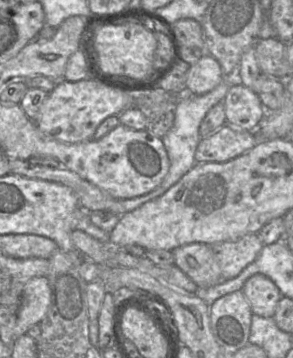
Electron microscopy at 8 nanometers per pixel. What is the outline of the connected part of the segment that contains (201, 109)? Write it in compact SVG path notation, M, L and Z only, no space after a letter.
M224 80L217 87L204 95L190 95L182 96L179 98L174 108L174 124L169 132L162 138L162 142L169 158L169 171L162 183L153 191L134 198L115 200L110 207L110 212L122 216L128 212L131 212L141 205L149 202L155 198L162 196L167 190L175 185L185 174L187 174L196 164L195 152L197 146L201 140L199 135L199 127L208 113L208 111L215 105L222 103L230 88L229 80Z

